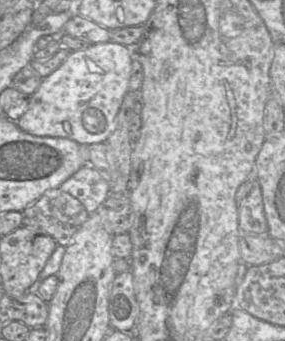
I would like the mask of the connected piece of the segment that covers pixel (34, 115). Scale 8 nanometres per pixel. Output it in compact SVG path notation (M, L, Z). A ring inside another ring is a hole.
M112 41L90 44L84 50L71 51L66 60L50 75L43 77L38 89L29 96L25 113L16 121L19 128L39 137L60 137L81 145L104 143L114 132L116 116L129 91L132 59L127 46Z

